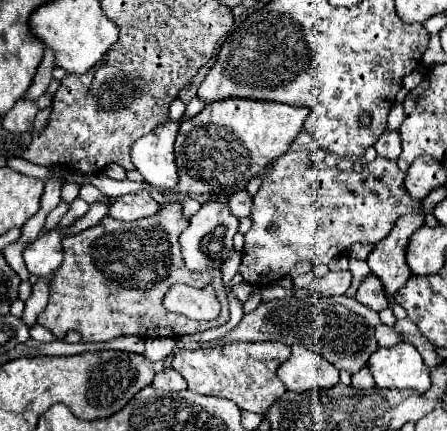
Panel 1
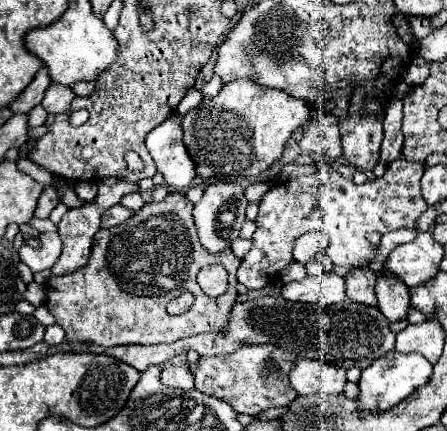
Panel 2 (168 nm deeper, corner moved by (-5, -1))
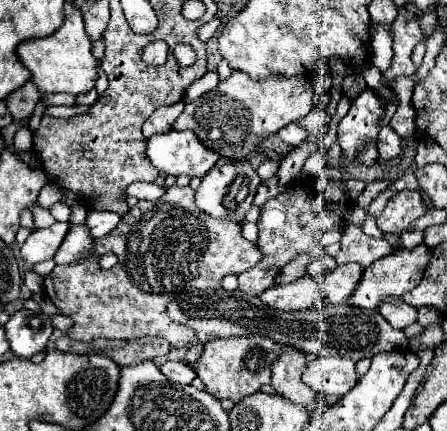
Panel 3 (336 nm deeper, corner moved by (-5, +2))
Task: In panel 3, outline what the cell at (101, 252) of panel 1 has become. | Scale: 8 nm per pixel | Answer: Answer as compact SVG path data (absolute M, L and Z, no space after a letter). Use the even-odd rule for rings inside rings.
M171 186L159 200L139 200L137 206L121 218L115 230L93 240L93 254L95 256L75 264L55 266L53 272L45 276L45 294L61 310L61 314L75 320L69 338L89 342L97 338L131 340L141 336L161 336L177 348L183 348L195 340L195 332L191 332L191 328L175 324L167 316L167 304L177 296L177 292L189 288L219 288L223 276L241 274L263 258L257 244L241 236L241 222L227 218L215 220L197 208L191 186ZM105 254L115 254L119 258L119 262L109 270L103 270L99 264L99 258Z

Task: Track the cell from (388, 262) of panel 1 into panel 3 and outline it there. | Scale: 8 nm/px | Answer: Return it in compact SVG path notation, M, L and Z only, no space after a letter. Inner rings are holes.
M391 298L391 300L385 300L381 306L379 306L379 312L381 316L397 330L403 330L405 326L417 322L417 310L411 308L409 304L405 304L401 298Z

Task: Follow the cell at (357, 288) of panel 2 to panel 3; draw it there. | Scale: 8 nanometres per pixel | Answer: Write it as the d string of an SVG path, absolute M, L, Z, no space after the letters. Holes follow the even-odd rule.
M345 264L345 266L337 266L335 270L323 274L323 276L315 276L315 280L319 282L321 290L323 290L323 300L329 304L343 304L347 300L347 296L351 296L351 292L355 290L357 280L361 280L363 274L363 266L359 264Z

